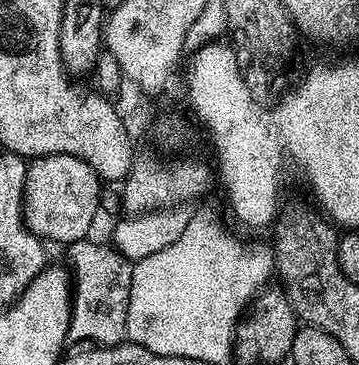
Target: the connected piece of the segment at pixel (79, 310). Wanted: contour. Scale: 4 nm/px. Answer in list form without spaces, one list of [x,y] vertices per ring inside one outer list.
[[[94,239],[77,240],[67,245],[68,260],[72,266],[72,299],[71,318],[69,320],[67,339],[73,343],[84,340],[92,344],[105,346],[107,344],[121,344],[127,339],[127,314],[130,298],[130,286],[132,286],[133,261],[127,259],[114,247],[107,243],[100,244]]]

